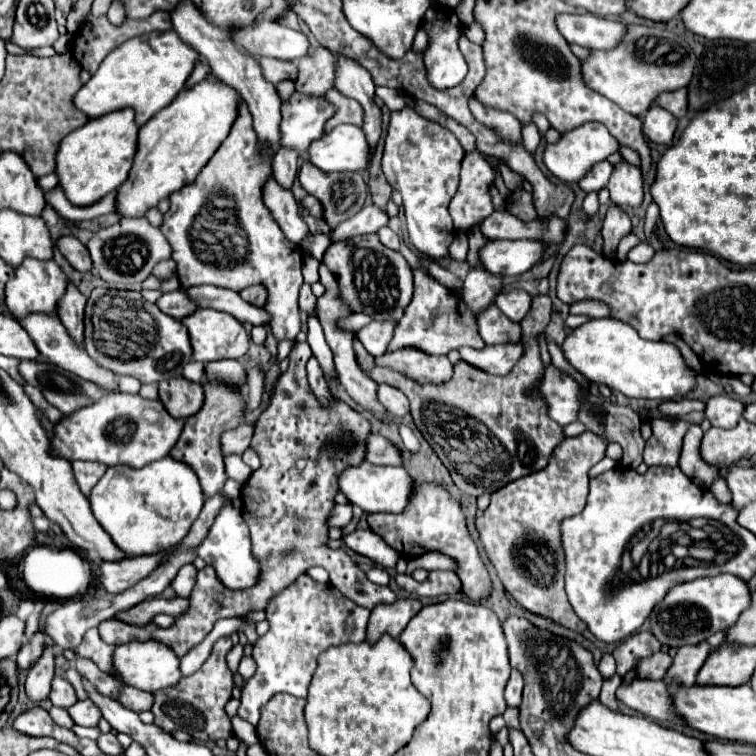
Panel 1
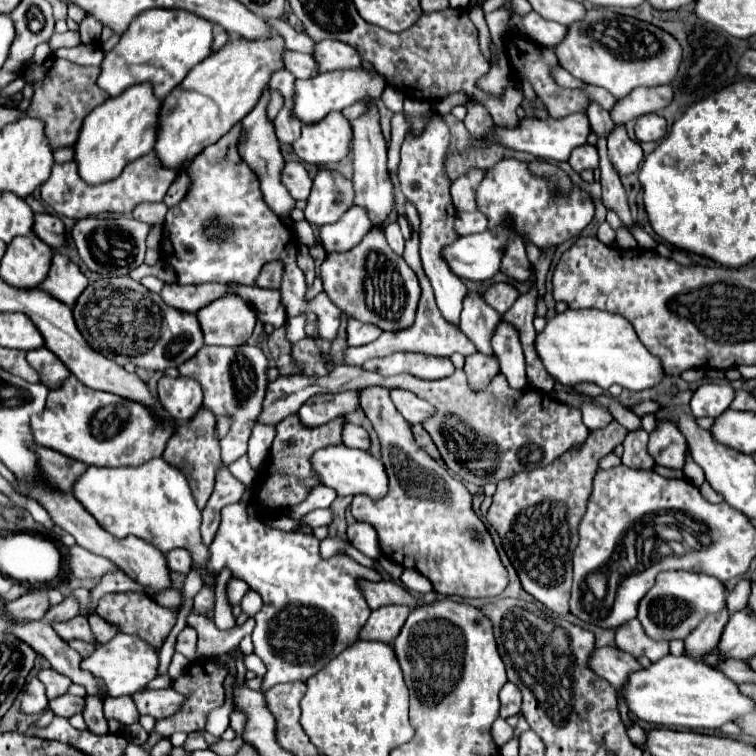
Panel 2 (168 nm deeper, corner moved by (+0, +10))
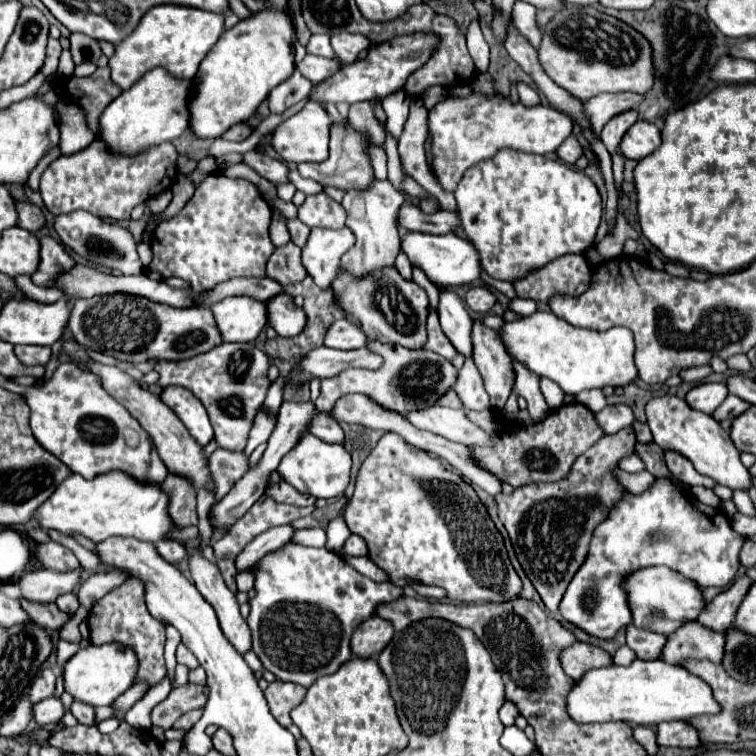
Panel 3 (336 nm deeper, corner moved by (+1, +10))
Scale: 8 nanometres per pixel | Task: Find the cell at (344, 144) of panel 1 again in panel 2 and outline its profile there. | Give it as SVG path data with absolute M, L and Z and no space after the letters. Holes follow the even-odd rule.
M329 112L323 120L303 124L301 136L293 142L293 150L299 160L309 164L339 162L349 154L349 142L353 138L351 124L341 112Z

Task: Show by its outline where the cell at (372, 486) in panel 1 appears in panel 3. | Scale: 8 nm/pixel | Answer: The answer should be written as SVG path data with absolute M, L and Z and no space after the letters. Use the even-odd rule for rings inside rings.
M306 432L298 446L288 452L280 466L278 472L284 476L288 484L292 484L298 492L312 494L316 498L336 498L342 496L346 486L350 484L350 470L352 470L352 456L342 444L328 444L310 432Z

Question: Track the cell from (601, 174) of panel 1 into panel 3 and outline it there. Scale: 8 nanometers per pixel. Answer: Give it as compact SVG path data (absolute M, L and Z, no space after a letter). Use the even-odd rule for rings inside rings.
M568 136L568 140L562 142L562 146L558 148L556 154L560 156L562 162L566 162L566 164L574 164L580 156L584 156L584 148L582 148L582 144L580 144L574 136Z

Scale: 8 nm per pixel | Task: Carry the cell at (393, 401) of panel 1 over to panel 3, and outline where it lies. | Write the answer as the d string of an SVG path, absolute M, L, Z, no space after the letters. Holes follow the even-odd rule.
M434 404L432 408L424 408L422 412L410 412L408 420L420 430L440 434L440 436L444 436L452 442L464 444L464 446L490 444L488 434L484 430L480 430L476 424L472 424L462 410Z

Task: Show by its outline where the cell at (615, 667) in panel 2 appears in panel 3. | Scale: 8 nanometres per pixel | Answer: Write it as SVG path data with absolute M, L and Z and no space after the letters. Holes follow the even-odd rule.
M574 642L572 646L564 648L560 654L560 662L564 672L574 678L580 680L580 676L592 668L600 668L606 664L612 664L612 656L602 650L600 646L594 644L586 644L586 642Z

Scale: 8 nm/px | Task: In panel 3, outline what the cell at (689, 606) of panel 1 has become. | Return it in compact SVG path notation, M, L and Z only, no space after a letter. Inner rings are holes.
M666 566L642 568L632 572L626 578L624 588L628 592L628 604L634 616L634 626L656 634L664 634L664 636L670 636L682 624L696 620L700 616L700 610L704 610L704 604L706 604L698 584L692 584L692 580L688 580L686 576L680 576L678 572L672 572Z

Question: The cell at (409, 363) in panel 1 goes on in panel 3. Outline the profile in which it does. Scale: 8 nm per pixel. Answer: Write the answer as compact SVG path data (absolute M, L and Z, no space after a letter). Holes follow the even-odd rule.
M370 342L370 348L384 358L384 364L378 370L348 368L334 378L324 378L320 396L316 400L316 408L320 408L322 412L330 412L330 408L342 394L360 392L368 394L384 408L406 416L412 410L422 410L426 406L432 406L446 390L454 386L458 378L458 370L446 358L430 350L410 350L410 348L400 348L400 344L380 344L380 342Z

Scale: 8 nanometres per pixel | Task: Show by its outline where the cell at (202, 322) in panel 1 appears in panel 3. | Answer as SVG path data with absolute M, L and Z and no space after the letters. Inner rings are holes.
M248 296L224 298L212 304L222 342L252 342L266 326L266 306Z

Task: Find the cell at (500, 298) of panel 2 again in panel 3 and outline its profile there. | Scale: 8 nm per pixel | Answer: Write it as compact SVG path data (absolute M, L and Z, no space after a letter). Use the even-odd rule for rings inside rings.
M484 284L472 286L472 288L466 292L466 304L468 304L474 312L488 312L488 310L494 308L496 302L498 302L498 300L496 300L494 292L492 292L488 286L484 286Z

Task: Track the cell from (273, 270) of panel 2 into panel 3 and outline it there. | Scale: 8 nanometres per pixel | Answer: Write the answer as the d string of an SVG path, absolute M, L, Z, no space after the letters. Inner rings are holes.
M292 242L276 248L276 252L270 256L266 264L266 274L284 288L296 284L296 280L304 280L306 272L304 266L300 264L300 248Z

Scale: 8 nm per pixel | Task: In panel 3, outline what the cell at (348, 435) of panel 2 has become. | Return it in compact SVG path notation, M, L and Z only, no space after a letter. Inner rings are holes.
M320 414L314 416L310 432L314 436L318 436L320 440L326 440L326 442L340 442L340 444L344 442L344 430L340 428L338 422L334 422L328 416L320 416Z

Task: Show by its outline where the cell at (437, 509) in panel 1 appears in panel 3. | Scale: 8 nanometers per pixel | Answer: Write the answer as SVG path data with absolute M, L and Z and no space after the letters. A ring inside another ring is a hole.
M386 432L376 448L362 462L356 478L356 490L350 498L344 520L350 532L360 534L368 544L368 556L390 574L390 582L404 586L406 578L422 584L440 586L450 600L458 602L506 602L518 596L522 582L514 572L504 540L490 520L474 488L462 476L446 470L428 452L414 448L402 436Z

